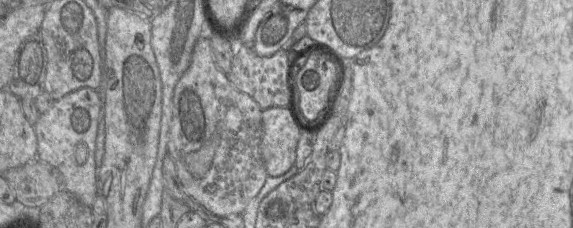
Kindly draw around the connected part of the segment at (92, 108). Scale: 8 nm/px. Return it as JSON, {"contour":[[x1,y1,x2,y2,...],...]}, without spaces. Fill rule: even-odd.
{"contour":[[80,88,55,101,33,126,38,143,37,159,52,166,59,174,63,189,88,207,92,207,98,196,95,150,102,102,99,90],[79,143,85,143,88,148,88,158,83,165,75,160,75,148]]}

